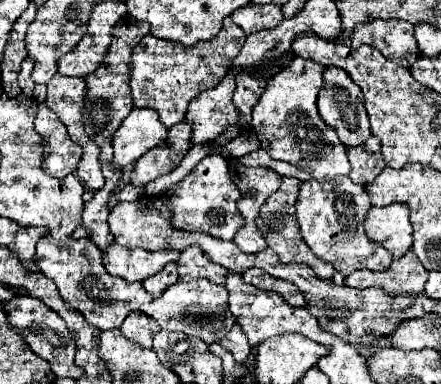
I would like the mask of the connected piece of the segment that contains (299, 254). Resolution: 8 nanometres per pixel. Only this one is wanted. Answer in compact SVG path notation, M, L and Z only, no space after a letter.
M281 177L281 187L273 193L273 197L269 197L259 211L259 217L255 219L257 229L261 231L261 235L265 237L267 245L279 255L281 263L305 263L309 265L321 279L331 279L333 275L333 267L325 261L321 261L317 255L313 255L313 251L309 251L307 243L303 241L299 227L297 227L297 217L295 217L295 201L299 195L299 185L301 181L297 177Z

